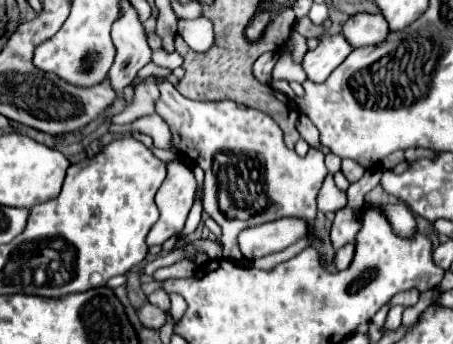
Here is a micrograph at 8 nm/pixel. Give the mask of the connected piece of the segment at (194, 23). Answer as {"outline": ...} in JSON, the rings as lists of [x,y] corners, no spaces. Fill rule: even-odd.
{"outline":[[[208,18],[178,20],[178,34],[196,52],[206,52],[214,44],[212,22]]]}

